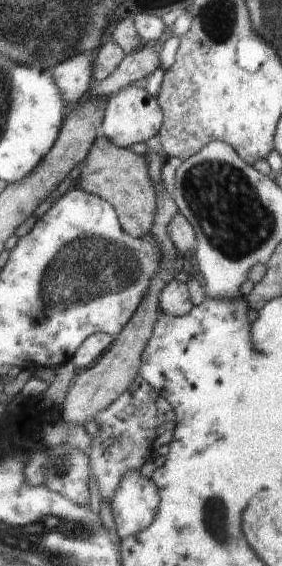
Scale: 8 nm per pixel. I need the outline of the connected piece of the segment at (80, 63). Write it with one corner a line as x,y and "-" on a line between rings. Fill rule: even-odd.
84,53
69,58
51,71
51,77
68,107
74,107
90,89
92,67
92,54

